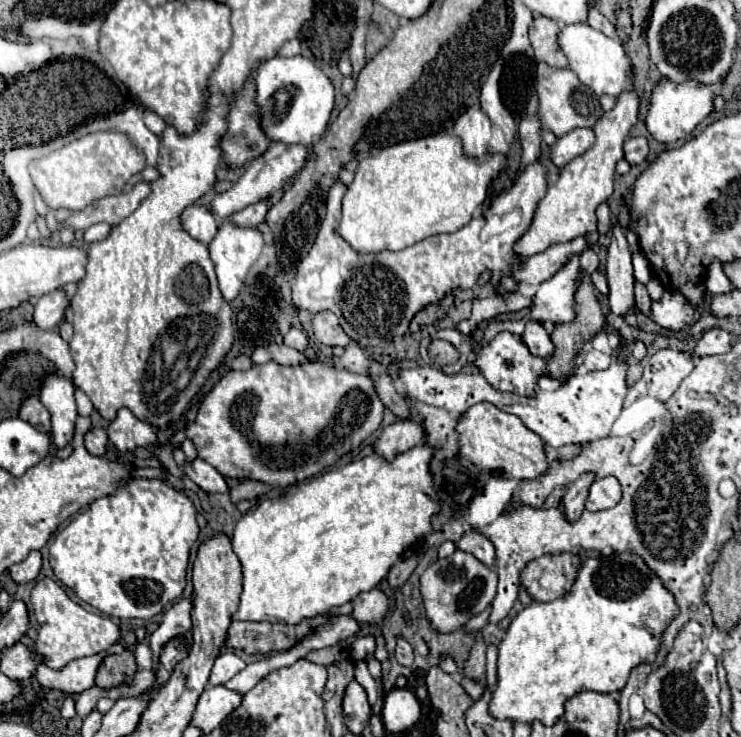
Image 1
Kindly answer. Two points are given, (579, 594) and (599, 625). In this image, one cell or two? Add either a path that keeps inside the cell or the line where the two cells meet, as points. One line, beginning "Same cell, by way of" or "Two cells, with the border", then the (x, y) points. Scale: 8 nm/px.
Same cell, by way of (590, 620)

